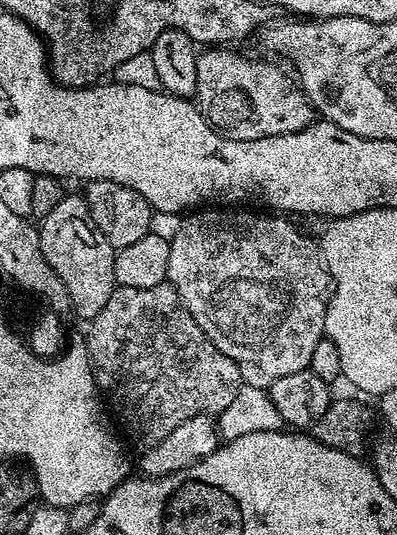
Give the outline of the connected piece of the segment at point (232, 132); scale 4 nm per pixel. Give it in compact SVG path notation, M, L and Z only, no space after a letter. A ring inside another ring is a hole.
M205 48L197 55L196 105L206 120L222 134L235 140L259 140L280 134L293 134L314 121L315 111L309 98L273 62L260 62L245 54L236 54L233 48Z

